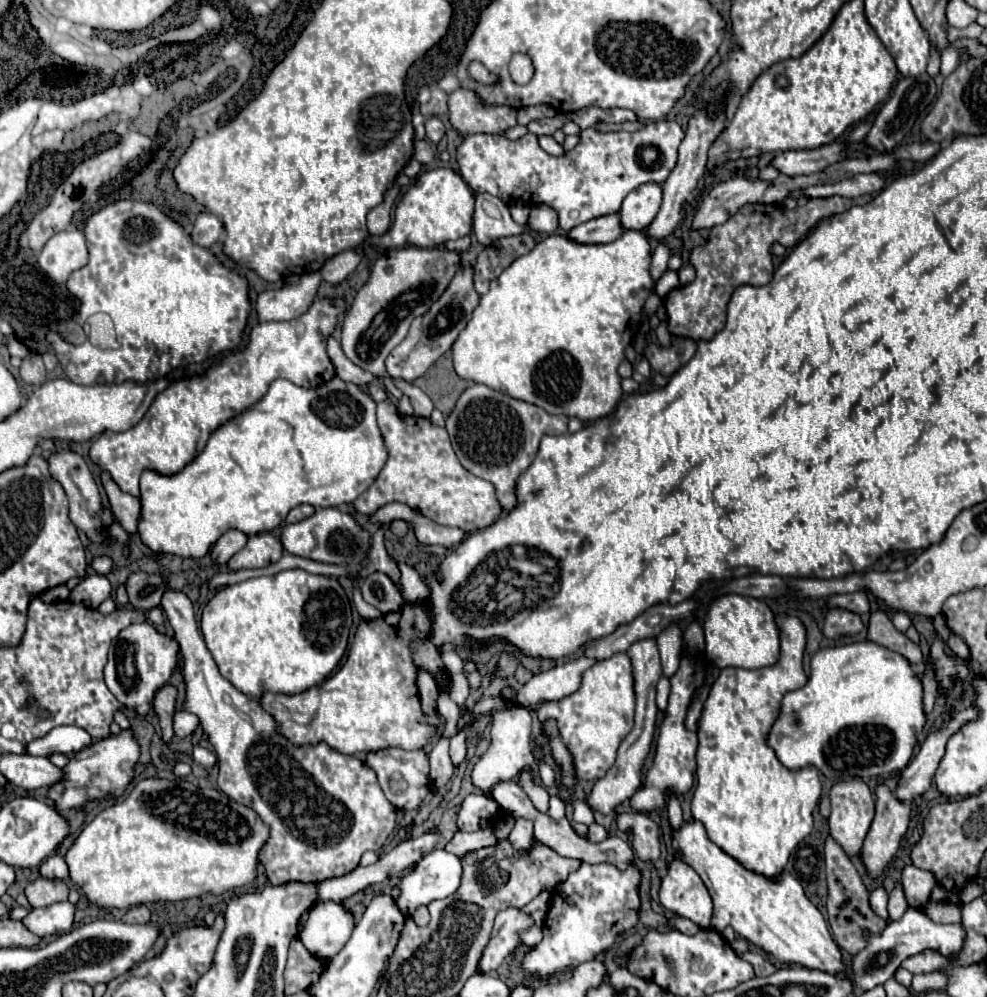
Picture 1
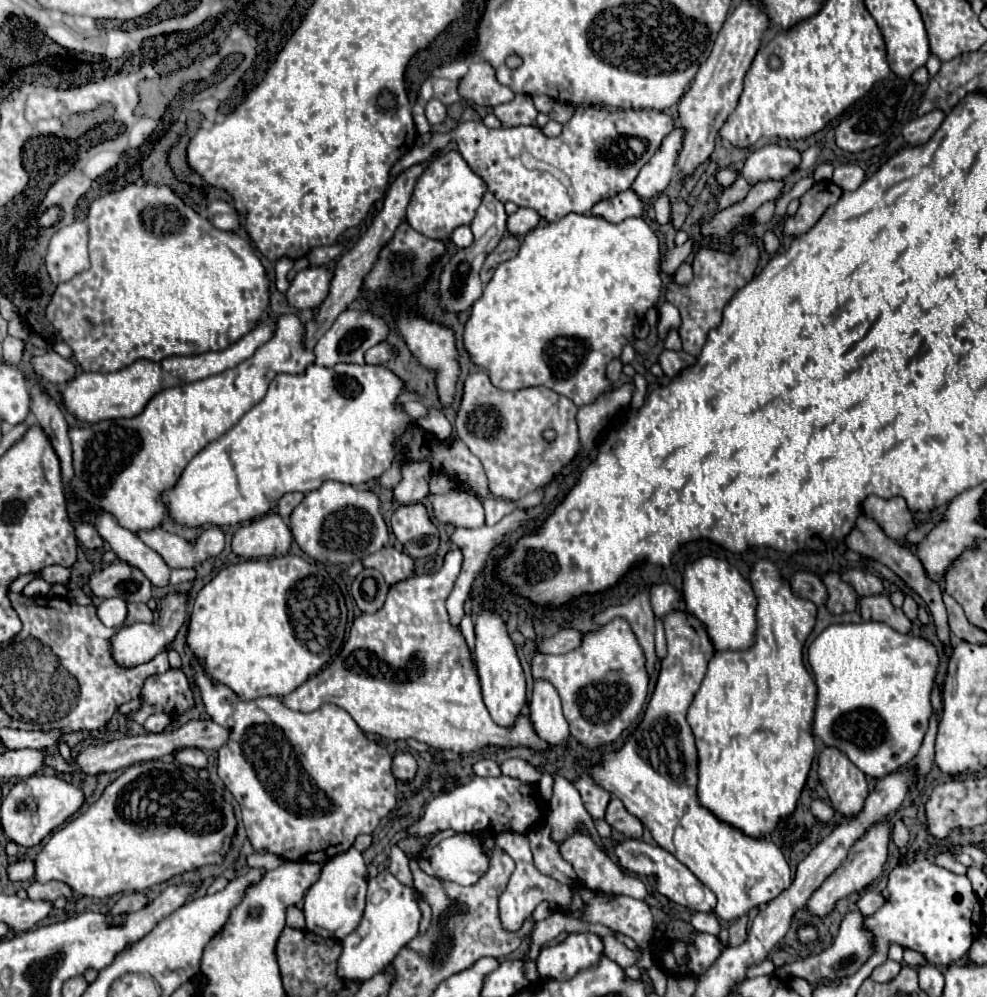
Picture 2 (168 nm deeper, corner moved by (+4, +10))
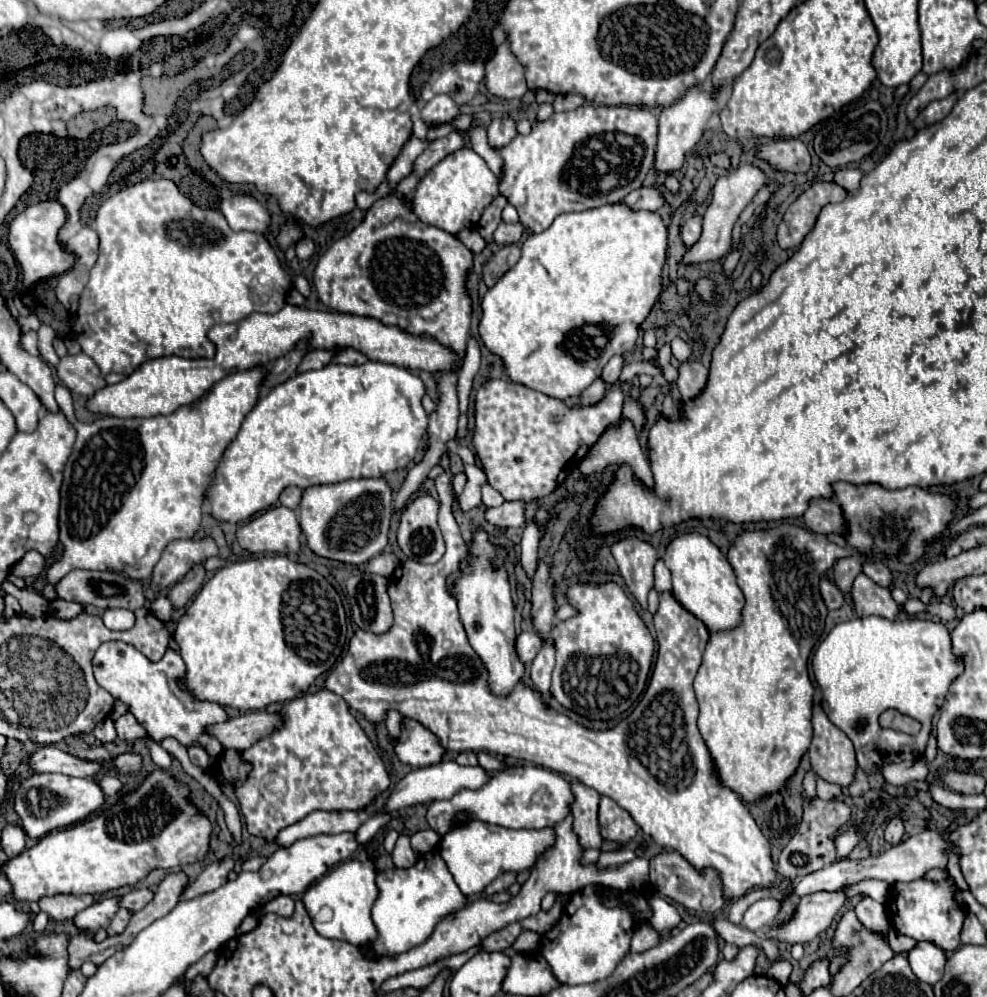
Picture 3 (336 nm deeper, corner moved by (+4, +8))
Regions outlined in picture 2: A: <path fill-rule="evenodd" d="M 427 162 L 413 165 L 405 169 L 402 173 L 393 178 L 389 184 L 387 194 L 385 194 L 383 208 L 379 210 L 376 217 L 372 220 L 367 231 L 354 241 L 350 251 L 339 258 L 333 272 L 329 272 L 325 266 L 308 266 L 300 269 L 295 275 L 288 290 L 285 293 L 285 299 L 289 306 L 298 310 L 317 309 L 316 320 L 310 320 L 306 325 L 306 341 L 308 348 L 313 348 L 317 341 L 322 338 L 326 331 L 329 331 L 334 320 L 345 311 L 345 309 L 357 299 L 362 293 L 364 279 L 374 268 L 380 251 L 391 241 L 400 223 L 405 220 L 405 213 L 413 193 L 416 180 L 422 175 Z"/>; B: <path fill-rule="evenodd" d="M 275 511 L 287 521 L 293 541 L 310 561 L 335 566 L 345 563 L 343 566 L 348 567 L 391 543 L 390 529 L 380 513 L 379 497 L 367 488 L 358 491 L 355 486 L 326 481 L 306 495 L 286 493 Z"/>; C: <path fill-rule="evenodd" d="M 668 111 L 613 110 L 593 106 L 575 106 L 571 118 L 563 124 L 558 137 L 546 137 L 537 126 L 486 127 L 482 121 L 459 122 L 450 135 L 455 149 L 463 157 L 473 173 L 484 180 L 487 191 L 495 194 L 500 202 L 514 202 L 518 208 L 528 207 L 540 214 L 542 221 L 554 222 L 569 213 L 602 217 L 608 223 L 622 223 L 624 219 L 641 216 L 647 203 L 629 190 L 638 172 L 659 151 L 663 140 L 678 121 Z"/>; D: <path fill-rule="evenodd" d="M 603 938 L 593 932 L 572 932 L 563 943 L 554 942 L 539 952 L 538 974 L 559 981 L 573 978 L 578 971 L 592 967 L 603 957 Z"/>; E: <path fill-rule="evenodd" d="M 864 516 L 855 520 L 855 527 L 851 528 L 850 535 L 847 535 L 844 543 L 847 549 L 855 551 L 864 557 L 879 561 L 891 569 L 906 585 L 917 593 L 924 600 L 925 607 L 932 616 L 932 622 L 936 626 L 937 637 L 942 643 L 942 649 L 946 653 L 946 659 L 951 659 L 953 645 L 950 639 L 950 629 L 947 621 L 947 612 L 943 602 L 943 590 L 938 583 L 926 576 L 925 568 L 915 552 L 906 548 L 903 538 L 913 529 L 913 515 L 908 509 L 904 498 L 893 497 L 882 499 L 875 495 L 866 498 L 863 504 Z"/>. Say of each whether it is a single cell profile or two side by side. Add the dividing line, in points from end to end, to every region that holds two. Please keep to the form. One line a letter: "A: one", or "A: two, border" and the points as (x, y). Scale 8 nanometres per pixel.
A: two, border (332, 273), (328, 292), (317, 309)
B: two, border (305, 495), (291, 511), (287, 521)
C: two, border (628, 190), (626, 189), (608, 198), (603, 198), (587, 213)
D: one
E: two, border (864, 516), (871, 516), (891, 538), (901, 541)

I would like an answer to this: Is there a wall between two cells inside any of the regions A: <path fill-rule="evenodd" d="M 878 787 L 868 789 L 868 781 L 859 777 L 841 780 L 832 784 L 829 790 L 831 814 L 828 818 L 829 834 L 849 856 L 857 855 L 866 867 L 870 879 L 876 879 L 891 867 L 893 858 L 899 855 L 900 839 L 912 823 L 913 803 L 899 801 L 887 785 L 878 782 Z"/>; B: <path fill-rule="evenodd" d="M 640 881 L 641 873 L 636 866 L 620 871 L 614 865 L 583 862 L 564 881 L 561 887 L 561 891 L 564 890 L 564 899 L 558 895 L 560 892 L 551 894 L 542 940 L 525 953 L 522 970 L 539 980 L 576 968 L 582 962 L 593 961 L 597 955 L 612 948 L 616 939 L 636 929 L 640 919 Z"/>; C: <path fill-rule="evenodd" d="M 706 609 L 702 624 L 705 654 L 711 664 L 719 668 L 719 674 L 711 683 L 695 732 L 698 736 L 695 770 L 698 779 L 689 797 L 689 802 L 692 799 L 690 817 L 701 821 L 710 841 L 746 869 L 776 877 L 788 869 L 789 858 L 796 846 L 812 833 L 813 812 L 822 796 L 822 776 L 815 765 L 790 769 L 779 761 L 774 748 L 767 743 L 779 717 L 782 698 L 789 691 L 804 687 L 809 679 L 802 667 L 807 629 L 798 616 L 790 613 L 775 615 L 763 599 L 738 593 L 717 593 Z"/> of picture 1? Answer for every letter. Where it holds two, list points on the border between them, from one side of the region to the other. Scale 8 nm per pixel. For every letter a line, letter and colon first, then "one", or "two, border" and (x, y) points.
A: two, border (873, 789), (874, 813), (863, 838), (859, 855)
B: one
C: two, border (775, 615), (779, 646), (777, 659), (772, 664), (752, 669), (735, 666), (719, 669)

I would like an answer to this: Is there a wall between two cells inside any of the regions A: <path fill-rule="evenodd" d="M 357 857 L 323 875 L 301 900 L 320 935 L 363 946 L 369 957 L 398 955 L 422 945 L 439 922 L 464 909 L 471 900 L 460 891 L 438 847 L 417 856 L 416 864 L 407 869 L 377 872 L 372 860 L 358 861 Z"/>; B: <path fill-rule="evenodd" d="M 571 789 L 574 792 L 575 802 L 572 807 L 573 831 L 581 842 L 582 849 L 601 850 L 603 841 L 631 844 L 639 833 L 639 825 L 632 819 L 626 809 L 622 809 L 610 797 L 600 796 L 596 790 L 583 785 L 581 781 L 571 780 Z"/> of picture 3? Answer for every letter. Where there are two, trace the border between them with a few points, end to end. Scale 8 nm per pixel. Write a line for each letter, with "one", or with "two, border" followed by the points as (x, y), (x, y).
A: two, border (377, 872), (375, 884), (378, 894), (370, 909), (377, 937), (363, 946)
B: two, border (601, 796), (597, 808), (597, 823), (599, 834), (603, 840)

